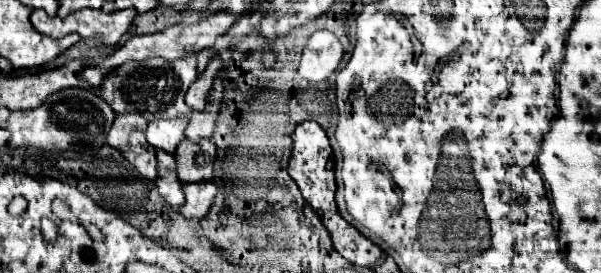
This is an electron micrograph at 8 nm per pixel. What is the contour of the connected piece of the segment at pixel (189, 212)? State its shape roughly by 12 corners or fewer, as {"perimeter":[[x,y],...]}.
{"perimeter":[[213,180],[185,184],[185,218],[209,214],[219,186]]}

